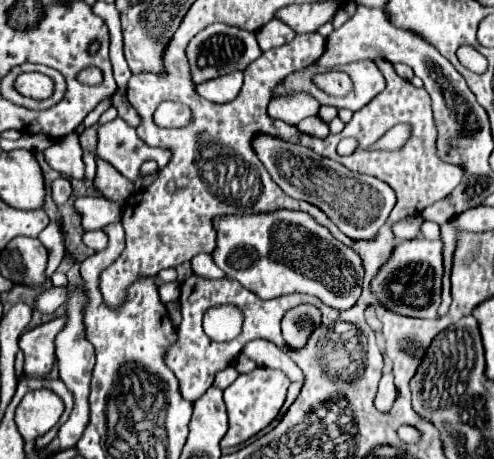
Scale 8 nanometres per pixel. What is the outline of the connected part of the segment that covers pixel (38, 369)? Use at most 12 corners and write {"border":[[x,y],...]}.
{"border":[[64,318],[20,336],[24,376],[46,376]]}

